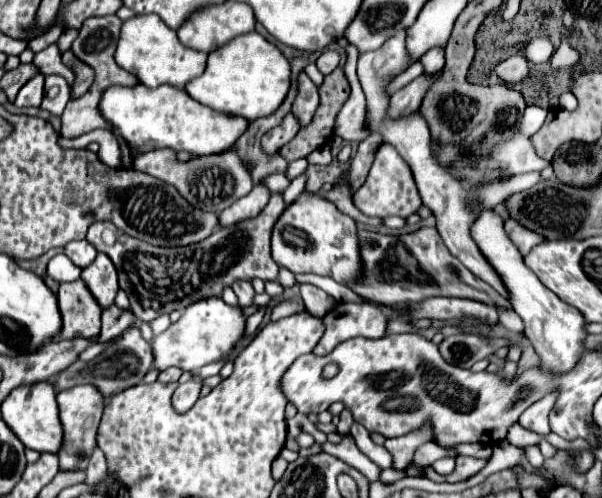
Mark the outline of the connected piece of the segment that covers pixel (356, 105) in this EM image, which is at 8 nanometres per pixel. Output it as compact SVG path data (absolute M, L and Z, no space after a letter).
M348 46L346 54L348 54L348 62L344 66L344 72L352 86L352 94L346 100L344 108L340 110L340 116L336 116L334 134L348 142L362 142L370 134L370 130L366 126L366 96L362 92L362 86L360 86L360 80L356 74L358 52L354 46Z

